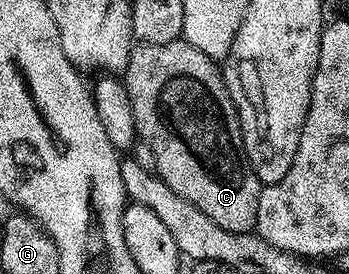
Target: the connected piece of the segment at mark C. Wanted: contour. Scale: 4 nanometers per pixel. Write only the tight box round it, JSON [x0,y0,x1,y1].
[123,41,263,233]

